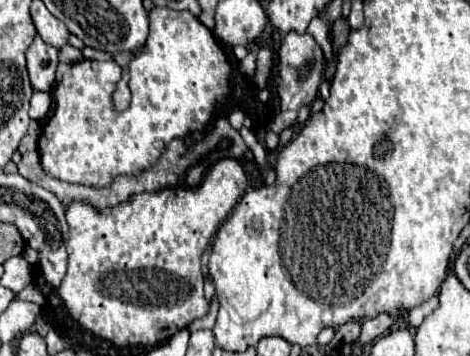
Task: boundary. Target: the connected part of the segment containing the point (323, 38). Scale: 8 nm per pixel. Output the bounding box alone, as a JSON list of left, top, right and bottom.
[307,17,333,60]

